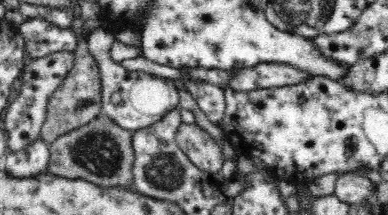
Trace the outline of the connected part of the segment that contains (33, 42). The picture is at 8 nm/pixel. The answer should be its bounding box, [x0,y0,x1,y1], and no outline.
[18,20,78,60]

